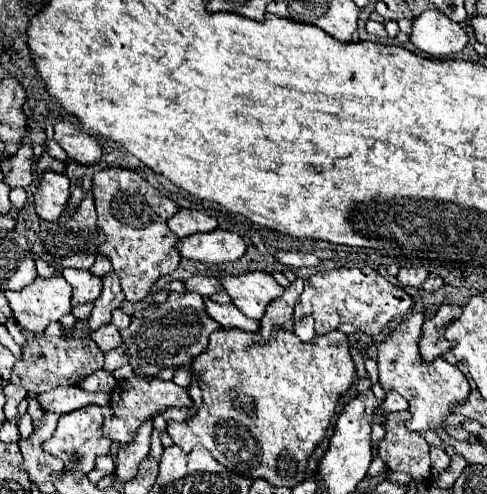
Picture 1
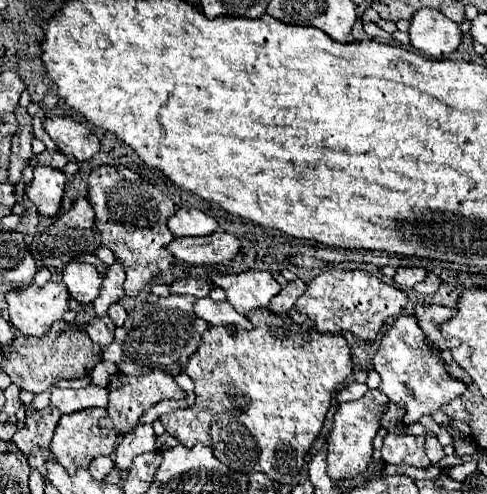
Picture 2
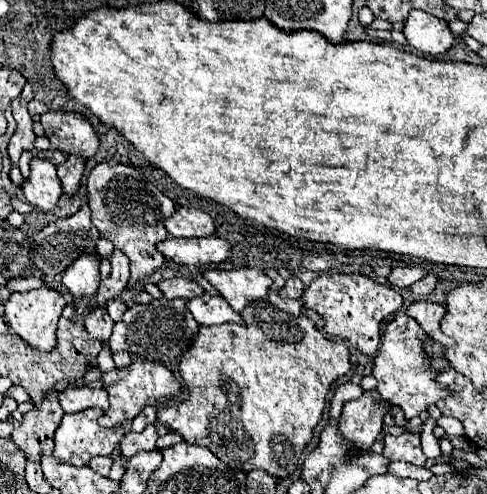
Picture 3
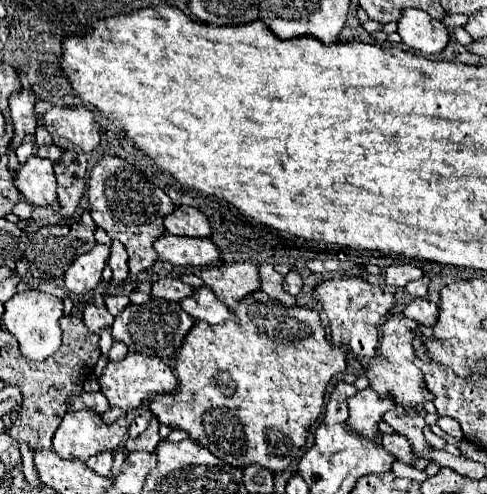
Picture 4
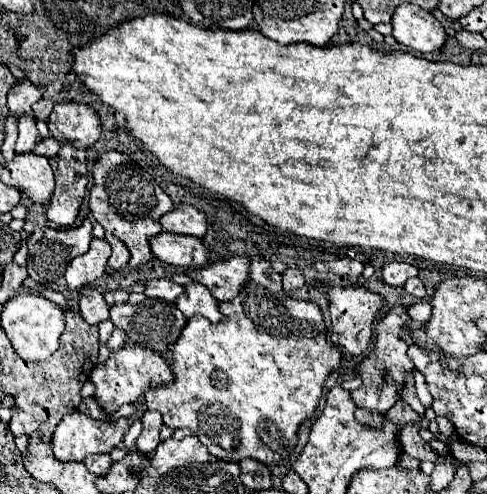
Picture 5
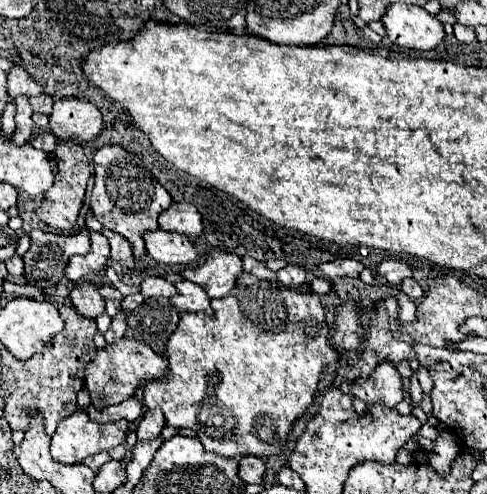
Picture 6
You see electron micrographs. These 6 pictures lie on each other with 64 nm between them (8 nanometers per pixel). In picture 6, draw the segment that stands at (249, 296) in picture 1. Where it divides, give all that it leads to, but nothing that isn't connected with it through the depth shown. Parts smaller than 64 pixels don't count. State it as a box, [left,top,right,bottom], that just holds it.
[180,250,242,298]

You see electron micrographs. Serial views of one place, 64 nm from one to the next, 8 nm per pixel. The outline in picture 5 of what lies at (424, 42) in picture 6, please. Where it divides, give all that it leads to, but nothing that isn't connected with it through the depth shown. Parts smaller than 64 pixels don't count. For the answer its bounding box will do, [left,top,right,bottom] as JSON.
[392,4,446,52]

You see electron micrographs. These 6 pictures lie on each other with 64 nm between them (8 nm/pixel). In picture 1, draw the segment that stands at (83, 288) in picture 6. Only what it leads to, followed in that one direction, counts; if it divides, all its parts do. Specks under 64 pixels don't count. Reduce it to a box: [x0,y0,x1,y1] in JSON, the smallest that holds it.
[90,326,122,352]

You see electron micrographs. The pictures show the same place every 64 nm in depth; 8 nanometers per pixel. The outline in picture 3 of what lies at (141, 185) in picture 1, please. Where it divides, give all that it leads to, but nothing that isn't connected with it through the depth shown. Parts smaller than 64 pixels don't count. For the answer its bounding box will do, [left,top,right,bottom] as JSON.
[86,160,176,284]

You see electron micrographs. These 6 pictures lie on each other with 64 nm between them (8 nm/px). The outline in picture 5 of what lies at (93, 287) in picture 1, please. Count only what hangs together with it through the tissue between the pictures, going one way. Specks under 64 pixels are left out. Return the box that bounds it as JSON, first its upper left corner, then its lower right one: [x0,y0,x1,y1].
[66,238,110,290]

